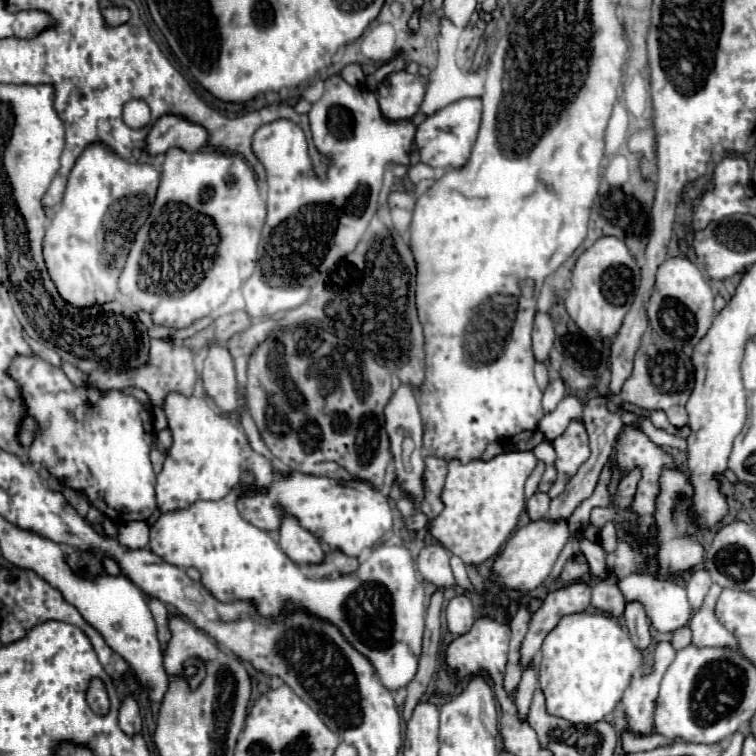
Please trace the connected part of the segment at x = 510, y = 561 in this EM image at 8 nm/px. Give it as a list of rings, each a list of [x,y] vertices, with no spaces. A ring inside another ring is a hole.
[[[545,519],[531,521],[529,525],[521,527],[517,533],[511,535],[511,539],[505,543],[503,551],[497,555],[491,567],[491,581],[497,583],[501,589],[513,589],[513,591],[531,591],[551,573],[551,567],[561,553],[563,545],[569,539],[569,529],[565,521],[549,523]]]

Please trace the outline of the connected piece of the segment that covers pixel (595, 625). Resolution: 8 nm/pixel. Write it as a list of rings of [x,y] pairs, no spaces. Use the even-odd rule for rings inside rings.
[[[575,613],[575,615],[563,617],[543,641],[541,661],[537,667],[539,687],[545,695],[547,713],[567,719],[571,723],[591,725],[601,721],[607,713],[615,709],[615,705],[619,703],[619,699],[623,697],[623,691],[631,681],[631,675],[639,671],[641,665],[643,665],[641,651],[633,645],[633,641],[629,639],[629,633],[625,631],[625,627],[621,627],[619,619],[607,617],[601,613]]]

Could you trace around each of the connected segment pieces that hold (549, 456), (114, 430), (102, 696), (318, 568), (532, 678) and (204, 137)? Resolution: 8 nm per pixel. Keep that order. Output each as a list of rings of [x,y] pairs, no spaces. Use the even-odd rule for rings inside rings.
[[[539,443],[539,445],[533,449],[533,453],[535,453],[539,459],[543,459],[543,461],[553,461],[553,459],[555,459],[555,451],[553,451],[551,443]]]
[[[37,355],[15,357],[9,373],[21,387],[27,413],[33,415],[39,423],[39,433],[29,447],[31,463],[45,465],[51,475],[65,479],[69,487],[85,493],[89,503],[117,525],[135,519],[149,519],[157,509],[155,471],[149,461],[149,451],[155,439],[149,407],[141,405],[135,397],[123,391],[99,391],[91,385],[73,387],[61,369],[49,365]]]
[[[89,693],[87,703],[89,703],[89,707],[91,707],[97,715],[107,715],[107,711],[109,711],[109,699],[107,699],[107,693]],[[93,695],[99,697],[99,699],[95,699]]]
[[[331,549],[331,553],[325,553],[325,559],[321,563],[313,563],[307,565],[317,577],[327,577],[331,573],[341,573],[341,575],[349,575],[355,573],[355,569],[359,567],[359,559],[357,557],[349,557],[339,549]]]
[[[527,667],[523,671],[523,677],[521,677],[521,683],[515,691],[515,705],[517,705],[517,713],[519,713],[519,719],[527,719],[527,711],[529,711],[529,705],[531,705],[531,697],[535,693],[535,687],[537,687],[537,673],[533,671],[533,667]]]
[[[163,115],[155,121],[155,125],[151,127],[149,131],[149,137],[147,137],[147,151],[151,155],[159,155],[159,153],[165,153],[169,147],[181,147],[185,151],[201,151],[209,141],[209,133],[205,127],[201,127],[199,123],[193,123],[193,121],[187,121],[185,117],[181,115]]]

